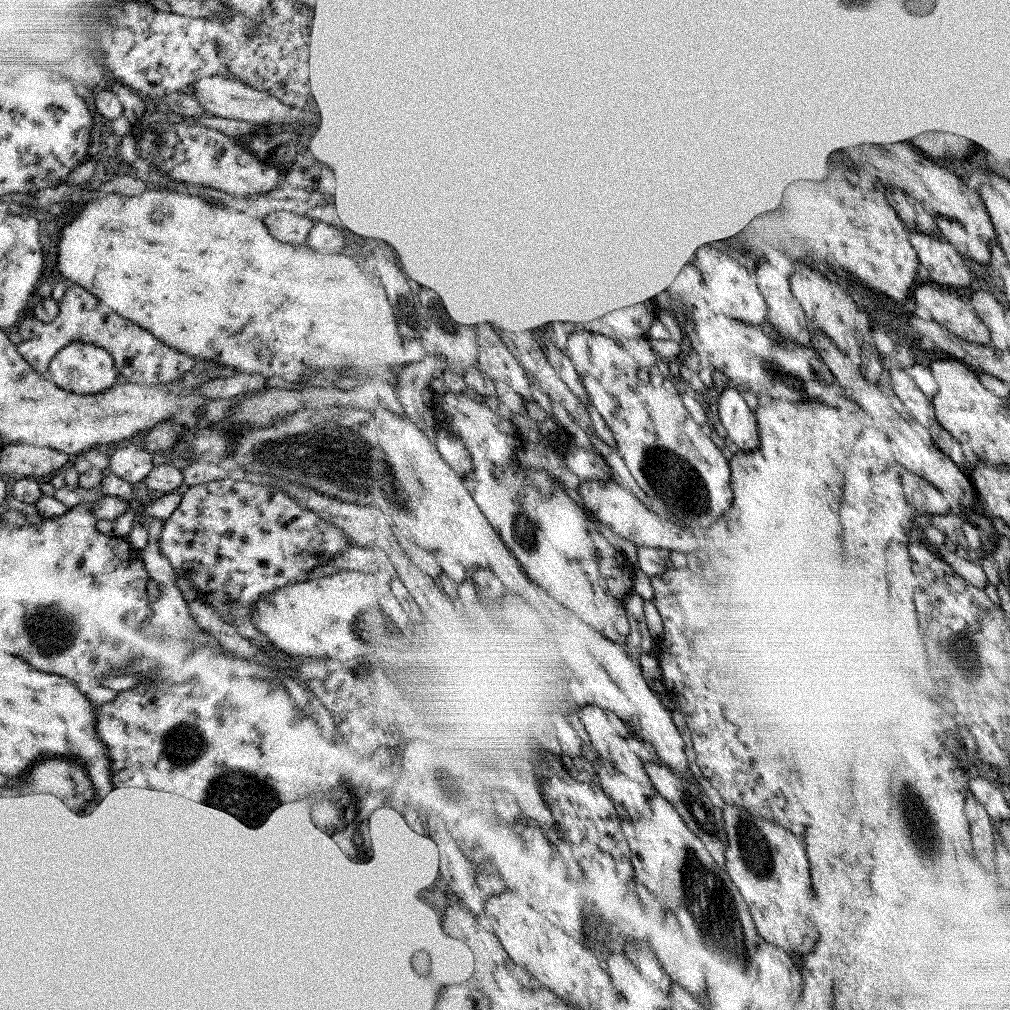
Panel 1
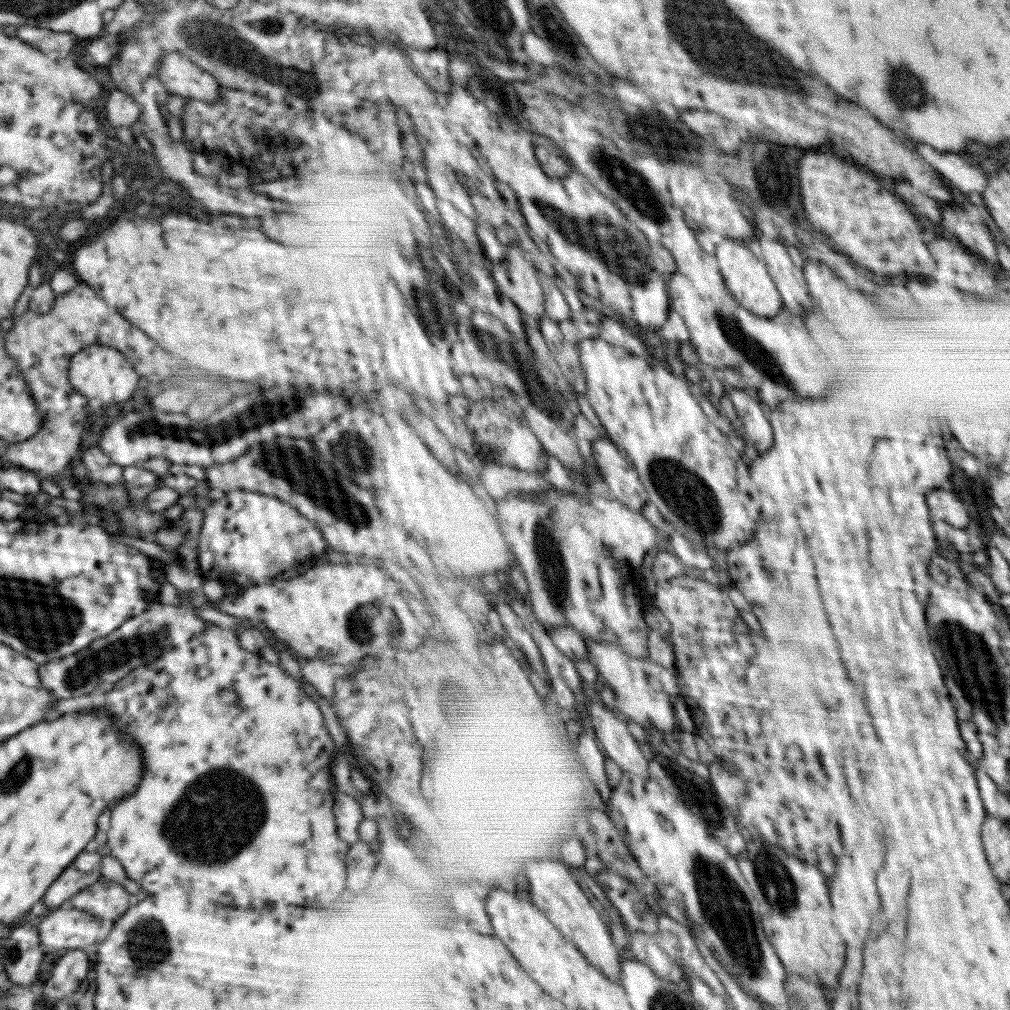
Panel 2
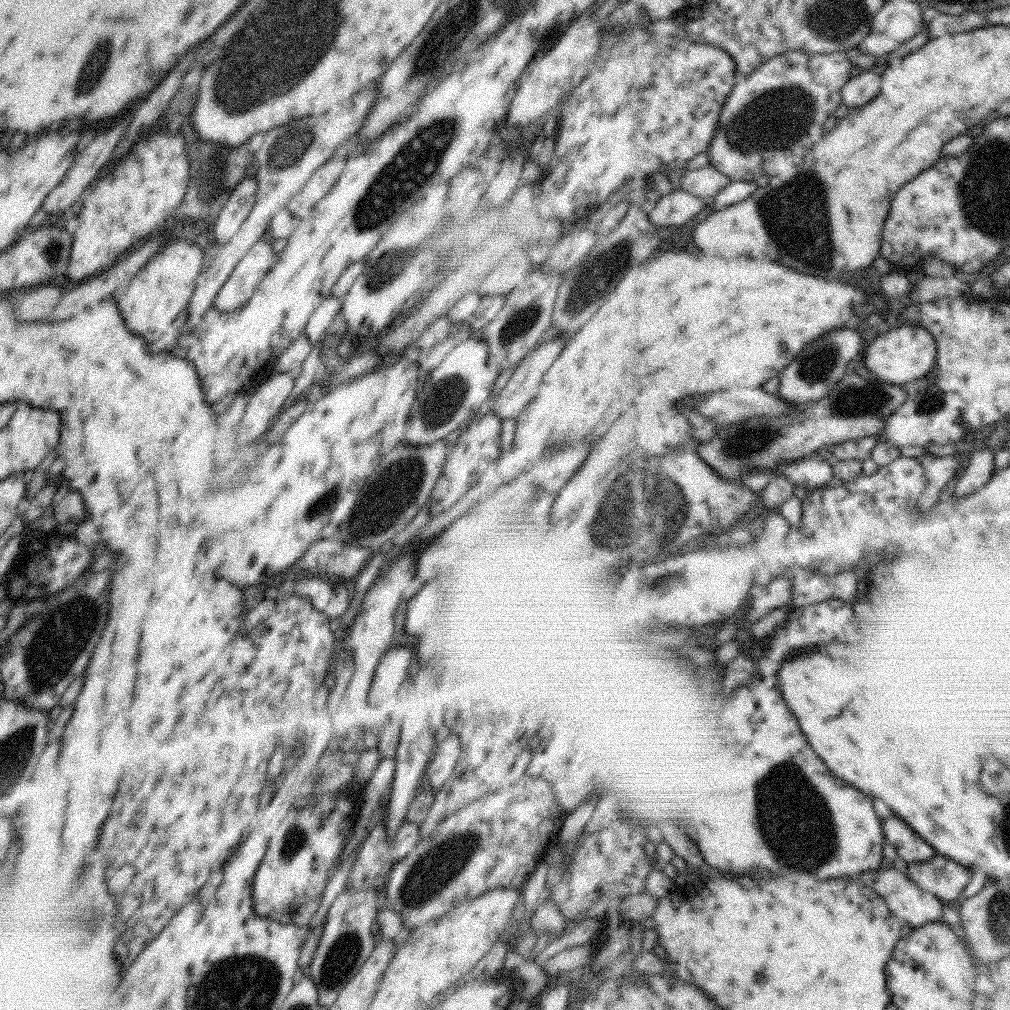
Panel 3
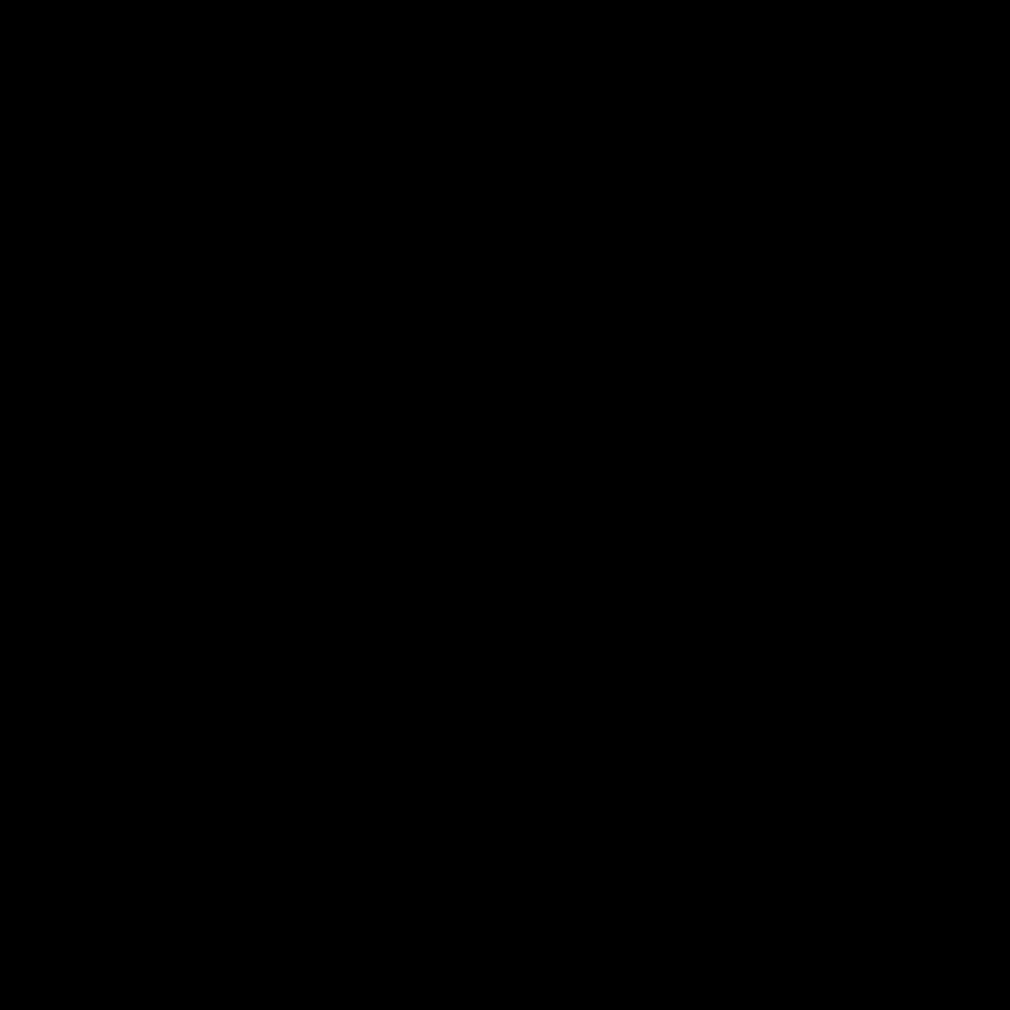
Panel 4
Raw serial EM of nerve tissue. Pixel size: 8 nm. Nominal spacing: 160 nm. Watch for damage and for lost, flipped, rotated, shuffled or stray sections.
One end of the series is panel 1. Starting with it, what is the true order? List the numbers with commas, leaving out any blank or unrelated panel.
1, 2, 3

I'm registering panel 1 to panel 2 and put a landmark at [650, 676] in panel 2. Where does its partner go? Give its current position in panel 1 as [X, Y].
[642, 671]

